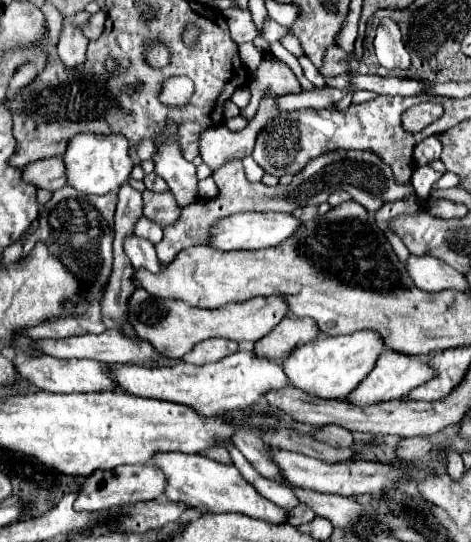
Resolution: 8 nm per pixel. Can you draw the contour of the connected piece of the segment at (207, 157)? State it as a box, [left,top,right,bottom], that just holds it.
[198,91,280,169]

